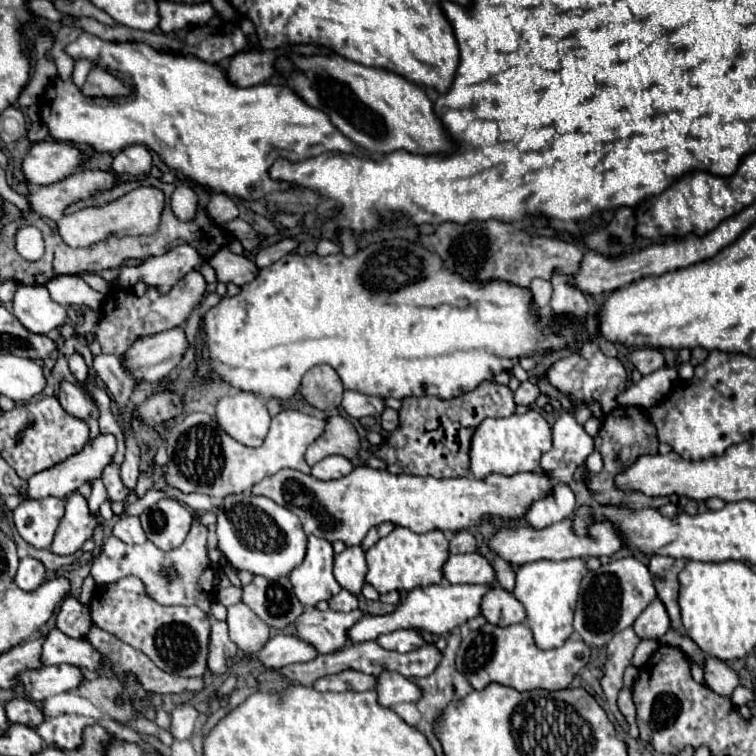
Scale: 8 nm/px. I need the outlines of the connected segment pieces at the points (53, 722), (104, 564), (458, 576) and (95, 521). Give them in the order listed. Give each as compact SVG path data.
M63 713L57 717L43 719L43 723L37 725L35 731L45 741L45 745L69 751L81 745L81 731L85 725L91 725L91 723L95 721L89 717L81 717L75 713Z
M197 517L179 549L161 551L151 541L145 541L141 545L127 545L111 535L103 545L101 555L91 565L91 575L97 585L109 585L127 575L135 575L143 581L147 595L159 605L197 605L205 613L209 613L209 607L217 595L213 585L215 573L217 569L207 557L207 529Z
M463 553L463 555L449 555L443 565L443 577L457 585L489 585L495 583L495 571L489 561L479 553Z
M73 493L67 499L65 515L55 531L55 541L51 543L51 551L55 555L73 555L81 549L81 545L91 539L93 529L101 523L101 517L89 513L87 499L81 493Z

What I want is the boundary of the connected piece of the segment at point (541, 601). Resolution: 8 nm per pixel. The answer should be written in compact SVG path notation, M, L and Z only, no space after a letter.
M567 559L567 561L533 561L517 569L513 595L521 601L527 611L525 625L531 627L535 643L539 649L555 649L563 645L573 633L573 611L577 603L579 583L587 575L587 559Z

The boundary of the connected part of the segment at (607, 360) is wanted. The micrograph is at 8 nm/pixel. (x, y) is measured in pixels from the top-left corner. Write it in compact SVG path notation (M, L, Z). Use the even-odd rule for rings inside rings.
M585 341L585 343L581 343L581 351L559 359L547 371L547 379L553 387L557 387L561 393L571 395L573 399L595 399L595 401L599 401L603 405L605 413L609 413L613 407L617 407L615 399L627 385L627 373L625 373L625 367L621 365L621 361L601 353L601 349L595 341Z

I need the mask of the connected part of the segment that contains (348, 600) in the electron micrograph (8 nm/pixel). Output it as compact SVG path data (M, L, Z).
M341 589L331 601L329 601L329 607L333 611L343 611L343 613L349 613L357 607L357 597L353 593L349 593L347 589Z

